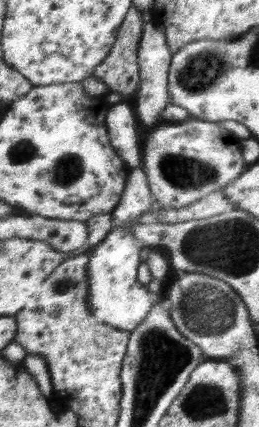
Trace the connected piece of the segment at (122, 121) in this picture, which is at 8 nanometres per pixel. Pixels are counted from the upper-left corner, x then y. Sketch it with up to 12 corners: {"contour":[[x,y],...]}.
{"contour":[[126,103],[110,105],[107,132],[116,153],[140,167],[137,118]]}

